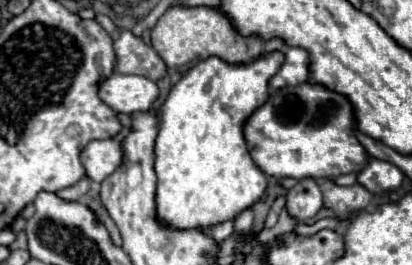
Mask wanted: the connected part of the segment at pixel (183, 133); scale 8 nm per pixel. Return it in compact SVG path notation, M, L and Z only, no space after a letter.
M272 52L256 58L248 66L226 64L212 56L198 62L188 70L180 82L170 90L160 118L160 132L154 144L154 172L156 172L156 220L162 228L188 230L188 228L212 228L222 222L234 222L244 210L252 208L254 202L266 192L266 176L252 162L248 146L242 134L246 118L260 108L268 98L268 82L278 72L282 52Z

